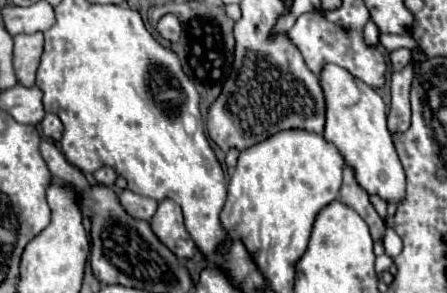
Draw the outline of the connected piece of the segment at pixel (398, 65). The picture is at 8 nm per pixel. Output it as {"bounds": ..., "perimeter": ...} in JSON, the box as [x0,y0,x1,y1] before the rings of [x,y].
{"bounds":[388,49,412,73],"perimeter":[[[396,49],[396,51],[390,51],[390,53],[388,53],[390,71],[392,71],[392,73],[400,71],[402,67],[406,67],[406,65],[410,63],[410,59],[412,59],[412,53],[410,53],[410,49]]]}

